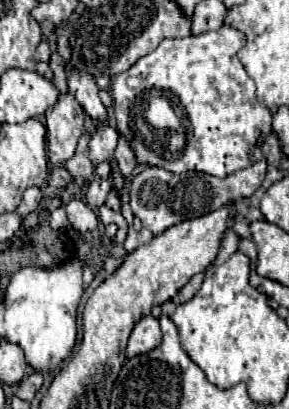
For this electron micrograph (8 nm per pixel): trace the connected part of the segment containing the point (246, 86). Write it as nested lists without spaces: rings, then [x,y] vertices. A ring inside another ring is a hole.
[[[223,25],[217,31],[189,35],[181,39],[163,39],[159,47],[143,55],[133,67],[113,77],[111,97],[119,133],[135,151],[137,163],[163,167],[171,173],[201,171],[215,177],[227,177],[261,159],[261,143],[272,131],[272,114],[255,99],[255,81],[245,73],[237,51],[245,45],[245,35]],[[147,89],[165,89],[175,93],[191,121],[193,139],[173,161],[163,161],[155,151],[135,137],[129,125],[129,111],[135,99]]]

